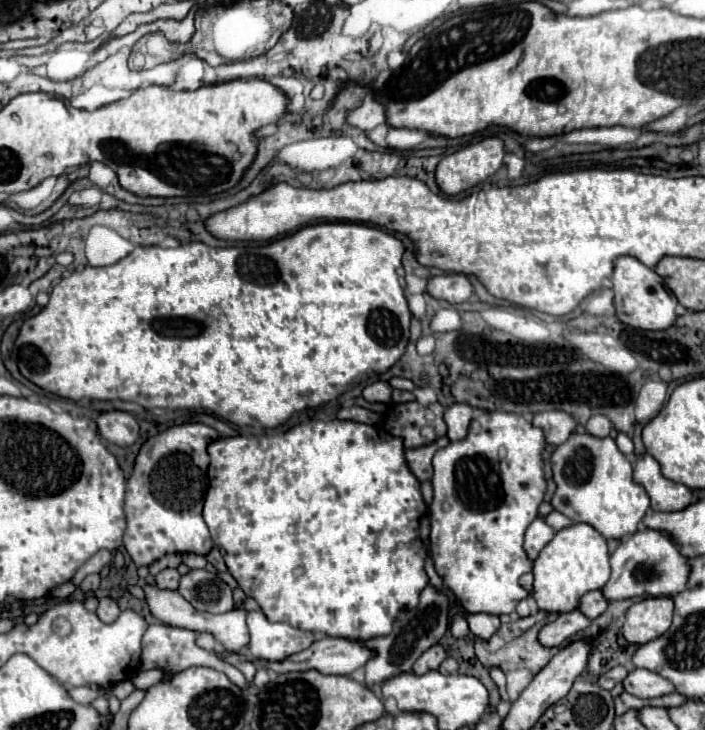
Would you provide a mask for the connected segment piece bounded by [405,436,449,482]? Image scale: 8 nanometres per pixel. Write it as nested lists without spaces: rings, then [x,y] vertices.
[[[443,436],[443,438],[437,438],[435,442],[431,442],[429,446],[421,446],[421,448],[417,448],[417,450],[407,450],[407,452],[405,452],[405,460],[407,460],[407,464],[409,464],[409,470],[415,474],[415,478],[417,478],[419,482],[431,480],[431,474],[433,474],[431,458],[433,458],[433,454],[435,454],[439,448],[443,448],[443,446],[447,446],[447,444],[449,444],[449,438]]]

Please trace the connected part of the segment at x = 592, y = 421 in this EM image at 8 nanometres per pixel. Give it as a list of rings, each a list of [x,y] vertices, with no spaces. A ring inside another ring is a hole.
[[[591,416],[585,426],[585,432],[591,436],[597,436],[597,438],[605,438],[611,432],[611,424],[605,416]]]

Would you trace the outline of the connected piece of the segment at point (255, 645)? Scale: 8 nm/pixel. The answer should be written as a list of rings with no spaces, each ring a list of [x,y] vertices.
[[[249,612],[247,626],[251,632],[249,652],[253,658],[283,660],[313,644],[313,634],[293,628],[285,622],[269,622],[263,612]]]

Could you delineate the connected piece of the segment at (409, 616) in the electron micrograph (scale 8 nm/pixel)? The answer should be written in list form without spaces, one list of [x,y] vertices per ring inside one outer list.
[[[427,586],[421,592],[419,606],[415,610],[409,610],[407,606],[401,608],[401,612],[405,612],[405,616],[395,620],[391,634],[375,636],[375,638],[369,638],[369,640],[359,640],[359,644],[363,644],[373,654],[365,664],[365,686],[373,688],[375,684],[383,684],[385,680],[389,680],[397,674],[409,672],[411,666],[415,664],[415,660],[427,648],[437,644],[441,640],[441,636],[447,632],[447,628],[449,628],[449,608],[453,606],[453,602],[455,602],[455,596],[453,596],[453,592],[449,592],[449,588],[435,590],[433,586]]]

